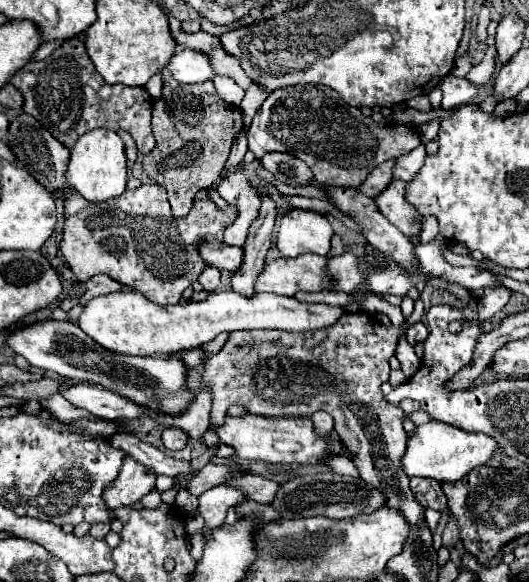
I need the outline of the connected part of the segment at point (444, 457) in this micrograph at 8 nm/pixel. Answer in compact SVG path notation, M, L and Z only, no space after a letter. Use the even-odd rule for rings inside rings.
M428 422L416 428L416 434L408 436L408 448L402 458L404 472L412 476L426 476L438 482L456 482L478 466L484 466L494 452L498 450L498 442L492 436L482 436L474 432L462 432L460 428L450 428L442 422Z

